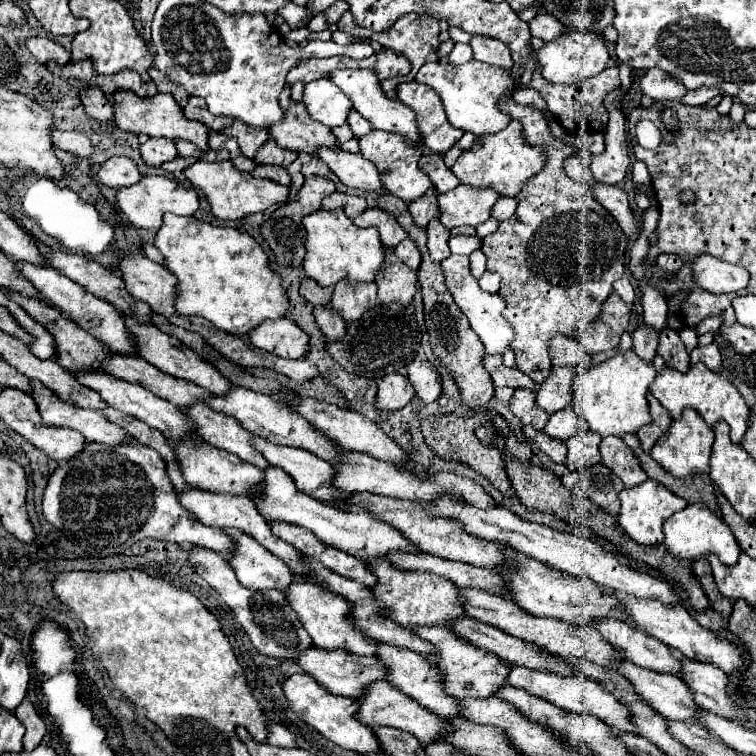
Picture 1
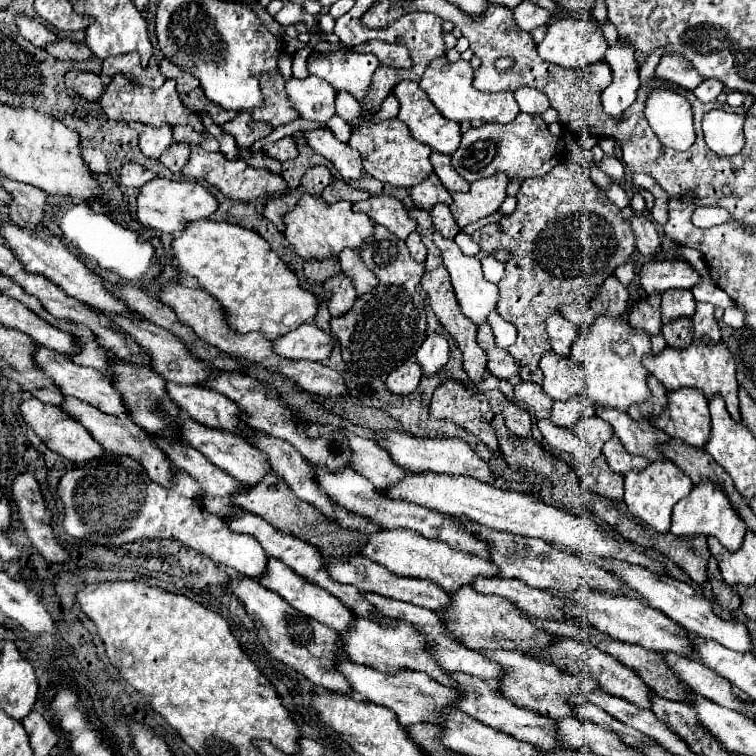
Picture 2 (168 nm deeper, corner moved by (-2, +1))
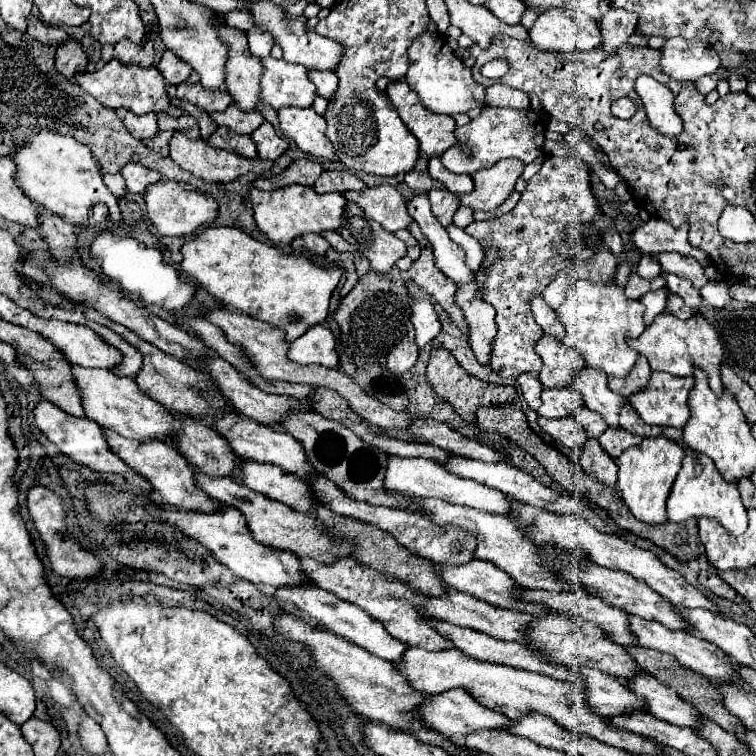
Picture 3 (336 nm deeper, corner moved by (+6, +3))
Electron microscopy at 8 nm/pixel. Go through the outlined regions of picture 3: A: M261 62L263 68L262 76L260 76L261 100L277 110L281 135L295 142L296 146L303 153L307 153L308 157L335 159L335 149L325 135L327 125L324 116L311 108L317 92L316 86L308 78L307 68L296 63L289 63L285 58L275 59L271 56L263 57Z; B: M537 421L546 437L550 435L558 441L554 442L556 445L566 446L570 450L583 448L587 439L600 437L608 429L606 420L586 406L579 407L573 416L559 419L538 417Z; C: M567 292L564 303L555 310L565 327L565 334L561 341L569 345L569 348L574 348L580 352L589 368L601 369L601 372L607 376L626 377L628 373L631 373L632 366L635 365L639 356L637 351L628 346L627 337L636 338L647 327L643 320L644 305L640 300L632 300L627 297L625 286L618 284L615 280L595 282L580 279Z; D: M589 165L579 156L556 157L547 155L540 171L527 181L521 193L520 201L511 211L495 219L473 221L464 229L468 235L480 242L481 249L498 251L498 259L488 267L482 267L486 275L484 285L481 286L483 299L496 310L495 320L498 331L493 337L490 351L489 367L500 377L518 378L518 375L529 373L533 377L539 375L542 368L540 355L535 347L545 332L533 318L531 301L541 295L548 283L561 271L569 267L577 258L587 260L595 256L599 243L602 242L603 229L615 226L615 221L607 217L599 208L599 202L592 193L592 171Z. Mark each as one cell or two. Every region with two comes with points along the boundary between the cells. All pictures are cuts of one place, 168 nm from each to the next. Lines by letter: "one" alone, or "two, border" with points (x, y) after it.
A: two, border (310, 108), (287, 106), (276, 109)
B: two, border (572, 416), (580, 423), (588, 438)
C: one
D: one

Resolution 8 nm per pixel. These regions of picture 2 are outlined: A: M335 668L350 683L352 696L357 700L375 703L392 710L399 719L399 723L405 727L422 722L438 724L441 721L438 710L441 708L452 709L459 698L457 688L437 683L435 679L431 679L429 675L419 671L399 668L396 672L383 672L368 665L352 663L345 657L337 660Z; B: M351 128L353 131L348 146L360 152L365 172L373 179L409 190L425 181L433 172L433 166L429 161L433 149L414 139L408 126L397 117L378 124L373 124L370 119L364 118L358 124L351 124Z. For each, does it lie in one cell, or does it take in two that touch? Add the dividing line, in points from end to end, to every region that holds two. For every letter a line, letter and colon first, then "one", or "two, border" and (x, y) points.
A: one
B: one

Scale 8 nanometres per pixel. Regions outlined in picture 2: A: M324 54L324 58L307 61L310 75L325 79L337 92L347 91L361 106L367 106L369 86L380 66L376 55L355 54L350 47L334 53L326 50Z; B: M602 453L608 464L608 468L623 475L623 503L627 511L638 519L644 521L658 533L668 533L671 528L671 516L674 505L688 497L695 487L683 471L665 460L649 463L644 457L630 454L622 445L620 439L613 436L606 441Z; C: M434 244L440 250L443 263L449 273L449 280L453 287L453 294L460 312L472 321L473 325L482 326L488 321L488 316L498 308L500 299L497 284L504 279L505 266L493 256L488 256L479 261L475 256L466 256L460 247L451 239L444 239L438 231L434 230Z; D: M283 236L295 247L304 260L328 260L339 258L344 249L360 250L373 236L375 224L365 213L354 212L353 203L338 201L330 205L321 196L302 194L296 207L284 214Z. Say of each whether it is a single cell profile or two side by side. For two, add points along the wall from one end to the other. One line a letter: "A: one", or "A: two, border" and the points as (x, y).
A: one
B: two, border (649, 464), (642, 470), (630, 470), (623, 476)
C: two, border (481, 261), (480, 268), (483, 275), (496, 284)
D: one

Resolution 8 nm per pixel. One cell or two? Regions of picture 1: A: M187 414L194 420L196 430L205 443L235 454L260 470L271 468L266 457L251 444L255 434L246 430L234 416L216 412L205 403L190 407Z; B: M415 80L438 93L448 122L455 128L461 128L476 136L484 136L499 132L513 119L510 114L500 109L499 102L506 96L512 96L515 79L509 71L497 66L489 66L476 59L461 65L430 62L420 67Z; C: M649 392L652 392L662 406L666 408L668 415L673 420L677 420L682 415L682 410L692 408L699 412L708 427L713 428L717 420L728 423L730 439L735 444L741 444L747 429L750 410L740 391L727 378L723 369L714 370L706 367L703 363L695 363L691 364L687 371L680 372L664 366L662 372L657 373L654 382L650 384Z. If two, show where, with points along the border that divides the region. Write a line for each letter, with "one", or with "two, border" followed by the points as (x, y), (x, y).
A: one
B: one
C: one

